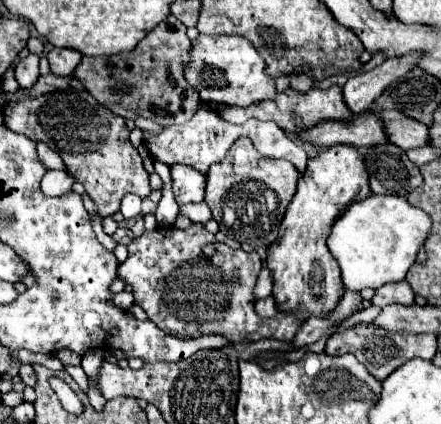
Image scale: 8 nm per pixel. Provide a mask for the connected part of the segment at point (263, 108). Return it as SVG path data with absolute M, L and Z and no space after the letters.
M333 85L329 89L319 89L319 87L311 87L307 93L299 93L295 89L287 89L283 93L277 93L275 99L269 101L261 101L255 103L247 109L241 107L233 107L233 105L219 105L219 103L205 103L207 107L211 107L213 111L219 111L221 119L235 123L235 125L243 125L247 119L259 119L259 121L273 121L277 123L279 129L287 131L287 133L301 133L307 131L315 125L319 125L319 121L351 121L353 113L351 109L345 105L343 101L343 93L339 85Z

